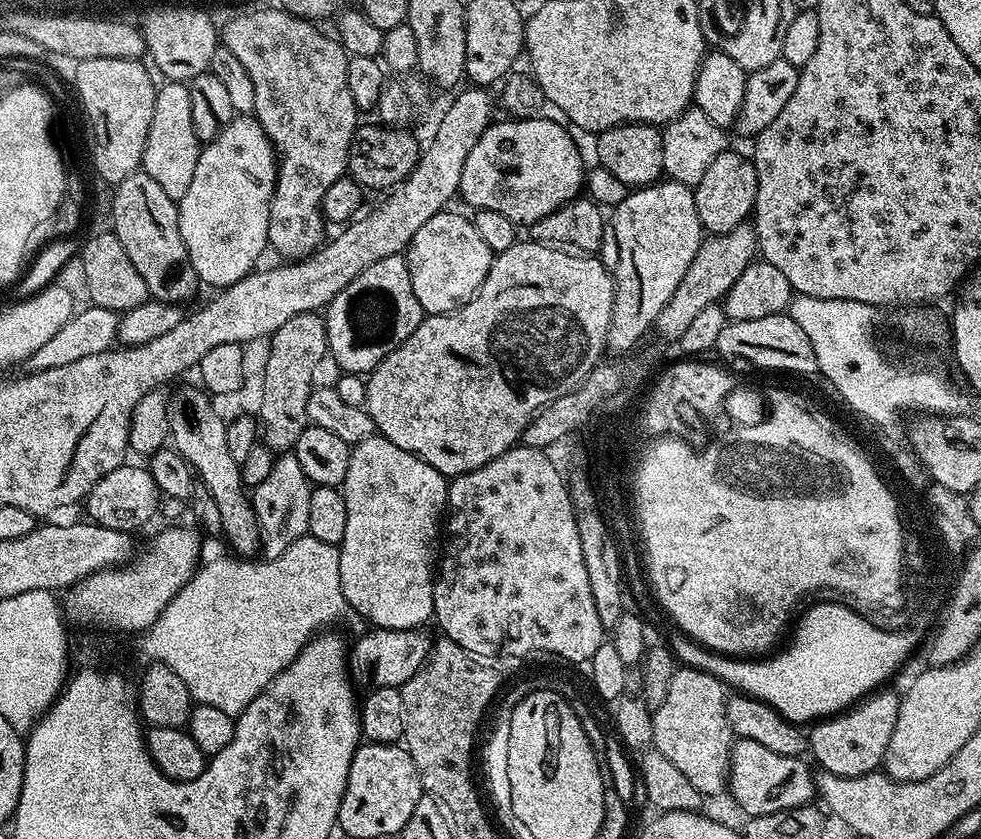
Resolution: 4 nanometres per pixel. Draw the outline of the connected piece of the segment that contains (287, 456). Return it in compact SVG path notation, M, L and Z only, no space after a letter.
M279 453L270 472L265 476L250 499L261 531L261 549L267 559L278 557L298 537L307 535L311 483L301 468L295 453Z

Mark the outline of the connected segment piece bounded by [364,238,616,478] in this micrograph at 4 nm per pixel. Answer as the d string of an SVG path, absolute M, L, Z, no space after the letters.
M531 238L525 240L525 244L524 241L517 242L514 246L510 246L510 250L499 253L493 259L482 286L468 303L462 305L456 312L443 312L440 316L425 315L418 330L414 330L414 334L410 334L410 338L406 338L406 342L402 342L402 346L391 352L367 377L364 408L376 424L376 432L395 446L400 446L402 450L416 455L422 462L429 463L444 477L455 478L478 470L486 466L486 462L517 447L526 426L536 417L537 412L550 402L580 387L584 379L601 363L600 355L605 355L616 291L612 285L612 275L608 273L604 263L592 254L577 254L560 246L541 244Z

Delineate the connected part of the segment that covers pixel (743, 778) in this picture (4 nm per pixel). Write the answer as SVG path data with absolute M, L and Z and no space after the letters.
M737 739L729 758L727 791L732 791L745 817L778 814L778 810L812 804L816 796L816 778L813 769L808 769L804 762L799 756L774 754L774 750L758 742Z

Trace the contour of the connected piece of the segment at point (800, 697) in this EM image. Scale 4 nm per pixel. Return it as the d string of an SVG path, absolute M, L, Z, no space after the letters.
M831 603L814 605L797 622L788 648L777 656L733 658L726 654L722 660L716 660L719 652L712 651L709 656L696 652L692 660L700 660L703 672L709 672L729 689L761 700L793 724L804 726L807 720L819 722L831 718L887 685L884 683L907 662L908 655L920 643L920 647L925 643L926 634L934 628L934 617L926 606L920 608L920 624L891 632L888 628L875 628L867 615L845 604Z

